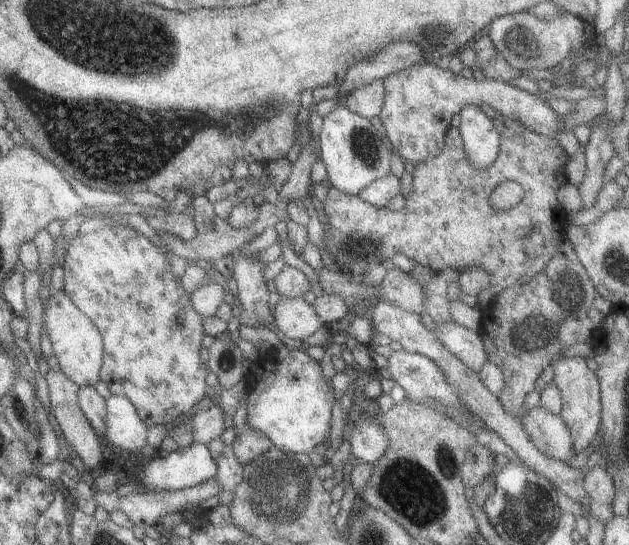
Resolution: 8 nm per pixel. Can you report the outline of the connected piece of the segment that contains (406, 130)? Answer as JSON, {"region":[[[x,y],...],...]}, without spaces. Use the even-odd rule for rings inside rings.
{"region":[[[415,62],[401,68],[381,80],[385,88],[385,102],[379,112],[379,120],[385,128],[391,150],[401,156],[403,162],[419,162],[431,158],[443,146],[445,130],[451,126],[451,116],[459,114],[461,106],[489,106],[499,116],[521,124],[533,134],[551,138],[559,128],[557,114],[539,98],[517,90],[511,84],[495,80],[473,80],[463,74],[437,68],[435,62]]]}

